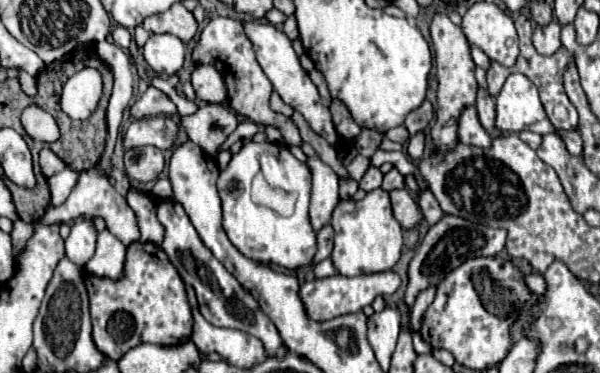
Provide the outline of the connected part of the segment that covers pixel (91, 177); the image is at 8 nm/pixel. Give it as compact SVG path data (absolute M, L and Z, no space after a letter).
M96 165L90 171L82 171L78 173L78 183L72 189L70 197L66 199L66 203L62 203L60 207L48 207L46 215L42 217L44 223L68 223L74 221L78 217L86 217L86 219L94 219L94 217L102 217L106 221L106 225L110 225L112 229L120 229L120 231L112 231L112 235L120 235L120 241L124 245L130 245L134 241L140 239L140 231L138 231L138 223L136 223L136 215L130 209L130 205L126 203L126 199L114 191L114 187L110 185L108 177L102 173L102 169Z

